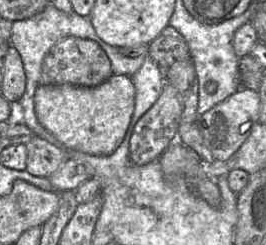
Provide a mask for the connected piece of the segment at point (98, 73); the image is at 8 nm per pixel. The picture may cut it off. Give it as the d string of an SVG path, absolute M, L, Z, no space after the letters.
M69 36L58 41L45 56L42 63L40 85L58 84L95 87L112 75L110 60L96 42Z

